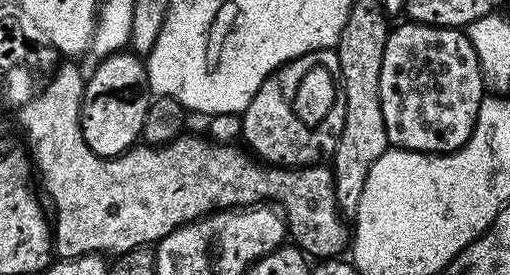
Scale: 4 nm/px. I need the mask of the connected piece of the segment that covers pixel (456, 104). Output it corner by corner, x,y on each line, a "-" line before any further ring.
404,21
401,27
393,26
388,33
386,41
386,53
382,53
382,81
380,82
380,96
382,97
382,117
386,121
386,133
389,144
393,148
406,151
423,151
425,153
451,153
458,148
464,147
466,141
472,135
472,130
478,117
480,102
486,97
483,83
483,75
480,72
478,54
474,51
463,30
455,27
432,27
428,23
413,23

